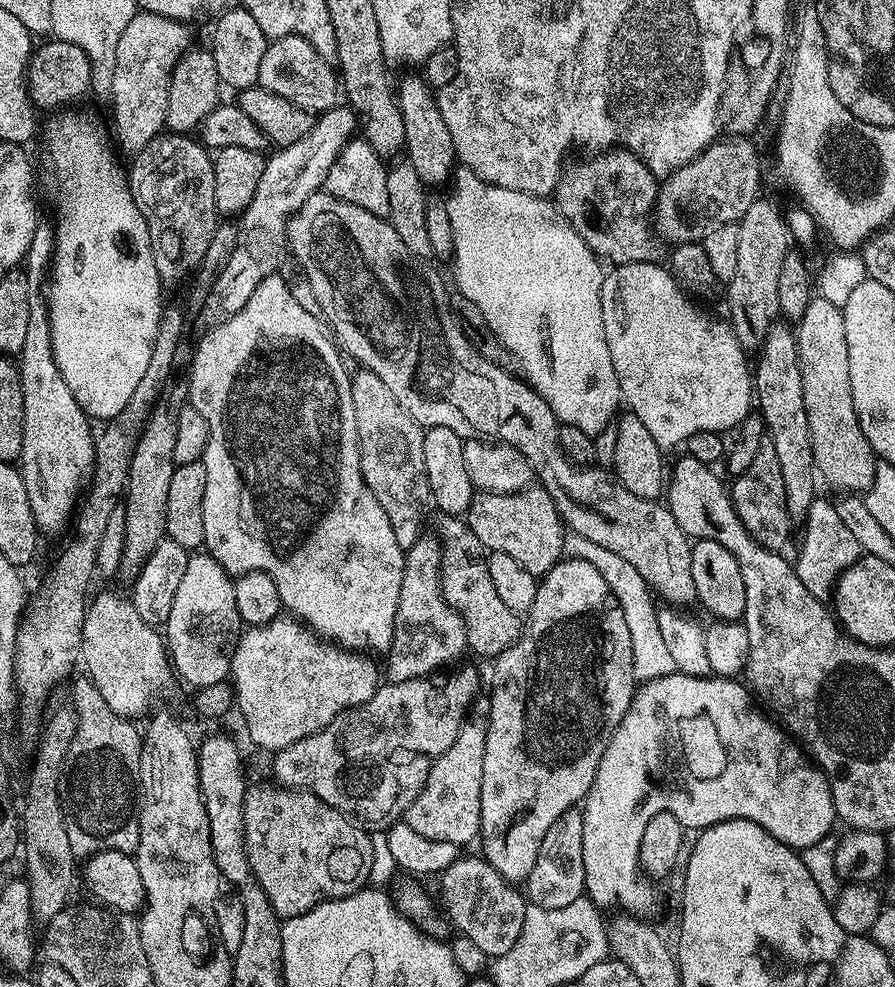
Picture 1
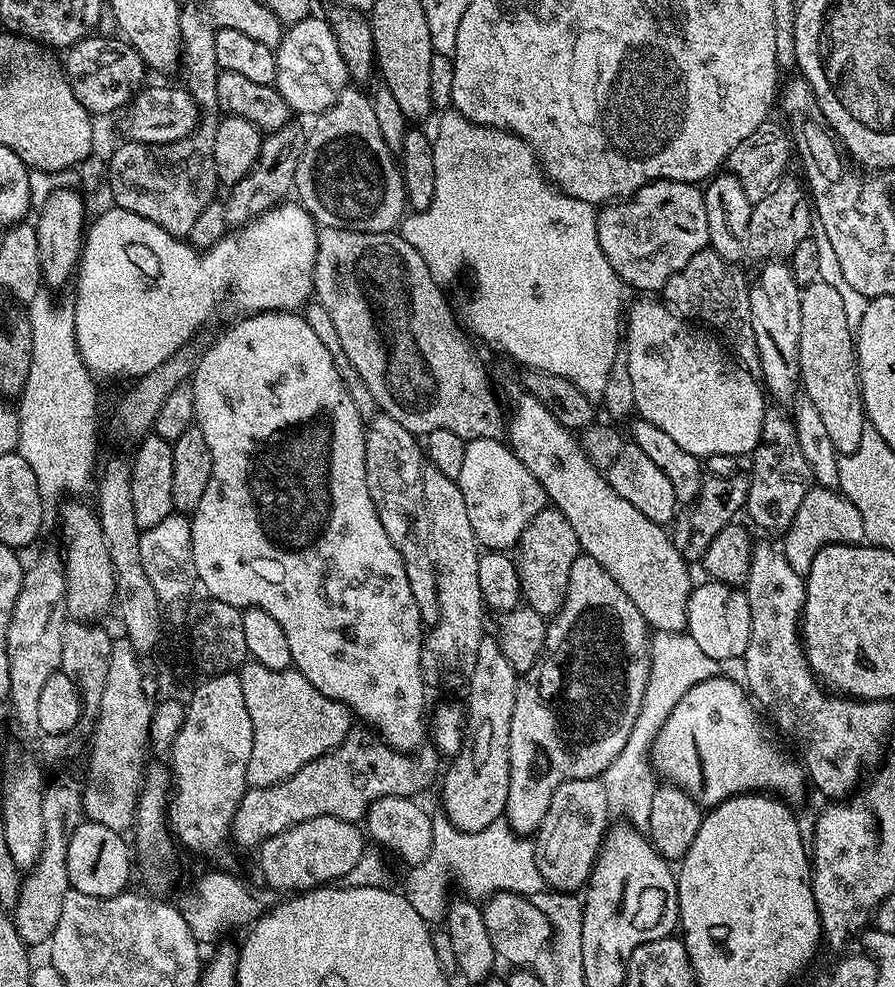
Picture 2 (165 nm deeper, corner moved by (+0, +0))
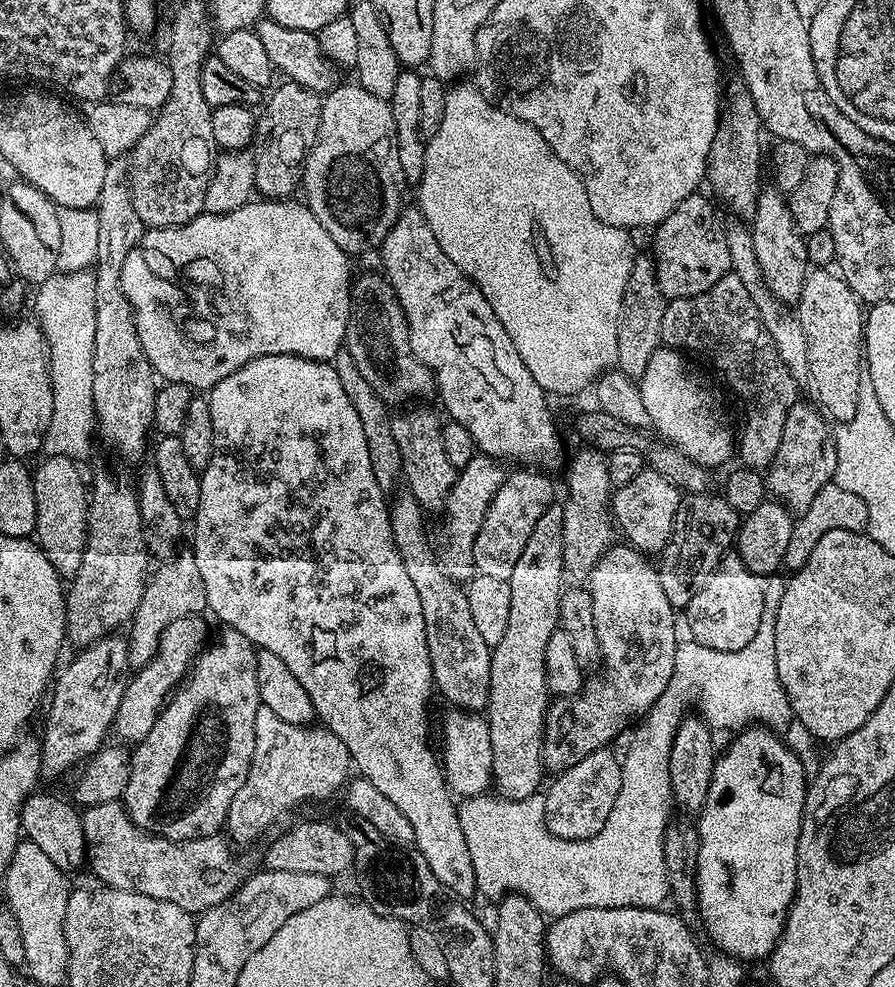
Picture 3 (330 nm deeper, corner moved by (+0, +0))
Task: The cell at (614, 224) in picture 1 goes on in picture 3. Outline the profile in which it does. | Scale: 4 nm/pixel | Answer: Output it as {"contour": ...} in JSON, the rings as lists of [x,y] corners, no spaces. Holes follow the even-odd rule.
{"contour":[[[697,194],[686,198],[678,206],[678,210],[670,214],[670,218],[657,224],[654,229],[656,237],[652,240],[651,251],[654,253],[657,284],[668,300],[702,294],[710,290],[710,286],[714,286],[718,278],[732,272],[730,250],[726,247],[724,237],[725,225],[720,224],[716,217],[717,205],[705,196]]]}

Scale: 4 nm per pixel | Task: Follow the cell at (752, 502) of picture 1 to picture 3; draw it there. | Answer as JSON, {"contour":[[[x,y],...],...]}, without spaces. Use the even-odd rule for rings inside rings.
{"contour":[[[798,402],[790,406],[790,414],[786,414],[786,426],[782,426],[782,440],[778,442],[774,458],[766,469],[767,491],[793,517],[806,514],[806,510],[810,510],[810,502],[814,502],[814,497],[818,495],[818,490],[833,483],[838,462],[834,432],[831,427],[828,429],[829,421],[822,415],[821,409],[808,404]]]}

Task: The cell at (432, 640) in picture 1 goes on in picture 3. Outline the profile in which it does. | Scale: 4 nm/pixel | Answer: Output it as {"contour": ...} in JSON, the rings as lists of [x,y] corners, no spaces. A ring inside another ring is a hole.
{"contour":[[[408,406],[391,417],[394,440],[401,455],[402,480],[425,513],[439,513],[456,481],[457,468],[442,447],[442,420],[424,406]]]}

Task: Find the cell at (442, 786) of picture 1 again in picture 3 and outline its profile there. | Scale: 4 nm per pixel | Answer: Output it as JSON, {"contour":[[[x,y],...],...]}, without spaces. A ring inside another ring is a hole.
{"contour":[[[554,502],[546,510],[546,514],[542,514],[542,518],[538,518],[538,523],[534,525],[534,530],[530,533],[530,539],[527,540],[526,547],[522,549],[522,555],[519,556],[518,563],[514,566],[514,574],[510,574],[510,578],[507,580],[510,586],[510,618],[506,625],[506,634],[503,635],[502,642],[498,642],[498,646],[492,649],[492,661],[490,662],[490,694],[488,695],[486,721],[489,726],[490,743],[493,751],[492,783],[495,791],[506,800],[521,800],[522,798],[530,798],[531,796],[537,795],[537,793],[541,791],[540,779],[546,776],[546,769],[544,766],[544,719],[548,717],[550,693],[548,691],[548,679],[546,678],[546,666],[544,663],[546,662],[546,642],[550,642],[550,634],[554,634],[554,630],[558,627],[560,622],[560,594],[562,591],[560,579],[564,580],[566,576],[563,566],[563,518],[563,503]]]}

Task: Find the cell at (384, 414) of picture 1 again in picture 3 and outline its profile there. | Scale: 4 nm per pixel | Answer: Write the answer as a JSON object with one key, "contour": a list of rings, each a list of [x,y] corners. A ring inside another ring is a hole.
{"contour":[[[401,490],[396,497],[391,497],[388,506],[390,530],[394,534],[394,546],[398,546],[398,554],[402,558],[402,566],[406,566],[406,574],[410,582],[414,582],[414,590],[418,590],[418,599],[422,601],[422,618],[426,622],[426,646],[430,650],[430,666],[432,667],[432,682],[437,693],[440,692],[449,700],[453,709],[464,709],[465,712],[483,713],[488,707],[490,694],[490,662],[492,649],[481,637],[470,614],[468,593],[457,581],[449,579],[440,564],[437,549],[432,549],[432,540],[428,537],[426,513],[420,503],[412,497],[412,493]]]}

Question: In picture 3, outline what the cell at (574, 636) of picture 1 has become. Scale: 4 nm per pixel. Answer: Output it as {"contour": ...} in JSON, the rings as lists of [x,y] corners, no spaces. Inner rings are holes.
{"contour":[[[627,542],[613,543],[608,552],[594,565],[593,570],[586,577],[586,589],[592,599],[594,606],[594,630],[598,633],[598,646],[600,647],[600,659],[602,661],[602,669],[604,673],[601,676],[596,676],[592,681],[585,683],[580,689],[580,693],[571,698],[556,698],[549,703],[548,717],[544,719],[544,766],[549,773],[559,774],[570,770],[570,766],[574,766],[578,762],[582,762],[582,758],[586,758],[586,754],[596,752],[600,748],[608,748],[611,745],[611,740],[631,722],[632,719],[643,717],[652,709],[658,702],[658,698],[666,690],[666,686],[670,682],[670,678],[674,674],[674,654],[676,653],[676,646],[678,637],[676,637],[676,616],[678,616],[677,609],[670,606],[670,601],[666,599],[666,593],[662,591],[662,582],[660,581],[660,573],[657,565],[652,564],[647,555],[639,552],[637,548],[632,547]]]}

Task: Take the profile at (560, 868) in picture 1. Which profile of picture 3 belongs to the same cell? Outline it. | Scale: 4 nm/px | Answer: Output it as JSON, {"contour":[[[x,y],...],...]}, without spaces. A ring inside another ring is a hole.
{"contour":[[[600,748],[586,754],[582,762],[570,766],[570,770],[559,773],[549,786],[544,797],[544,821],[555,836],[563,840],[589,840],[606,826],[614,802],[618,802],[618,792],[622,790],[621,757],[612,750]]]}

